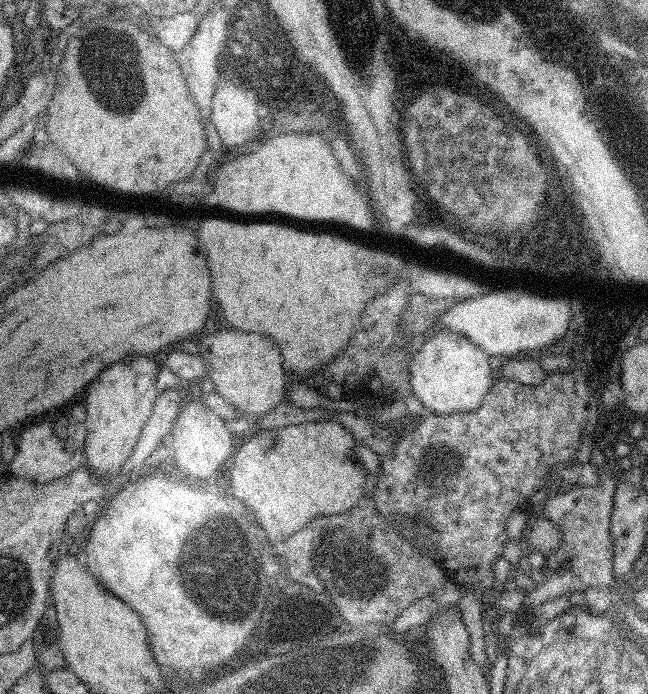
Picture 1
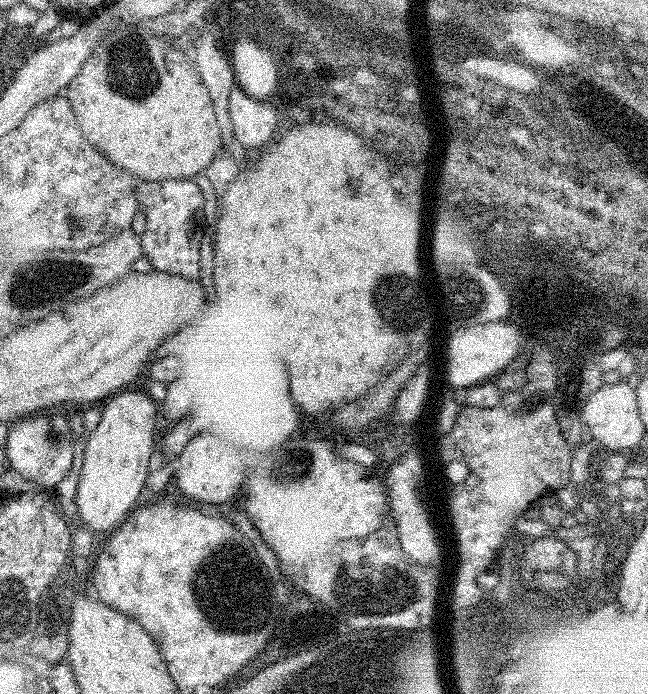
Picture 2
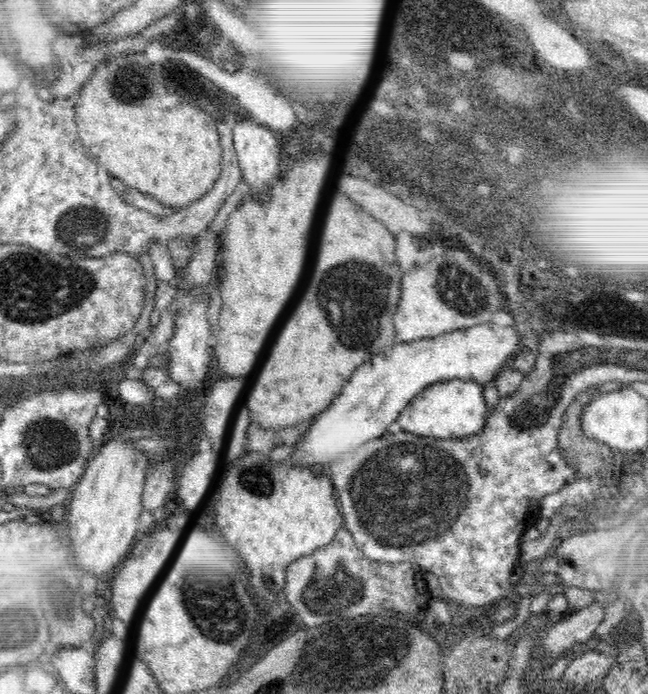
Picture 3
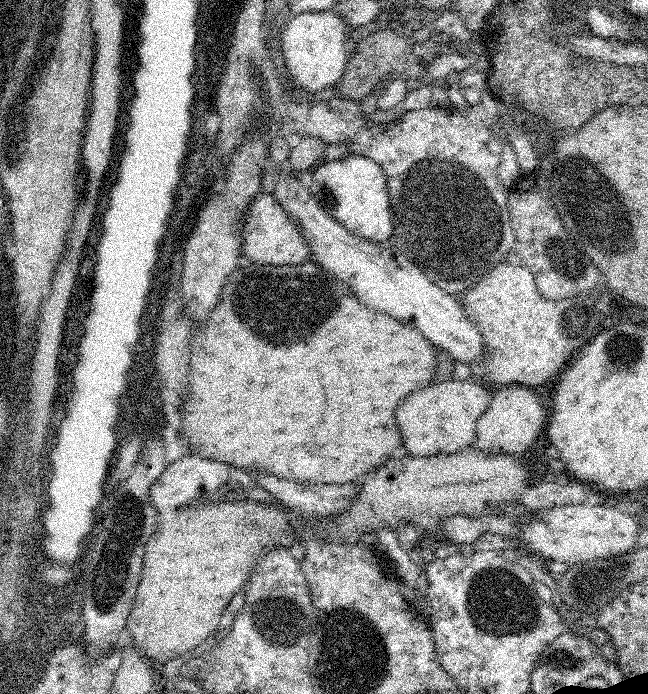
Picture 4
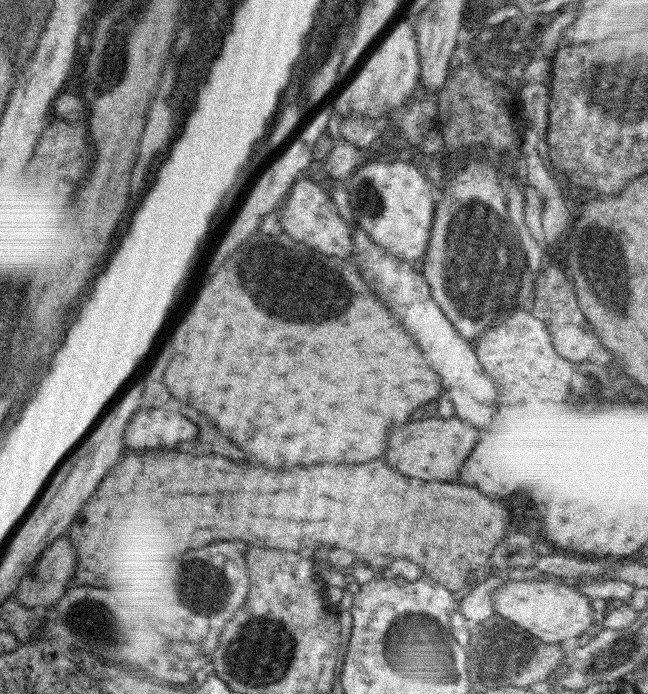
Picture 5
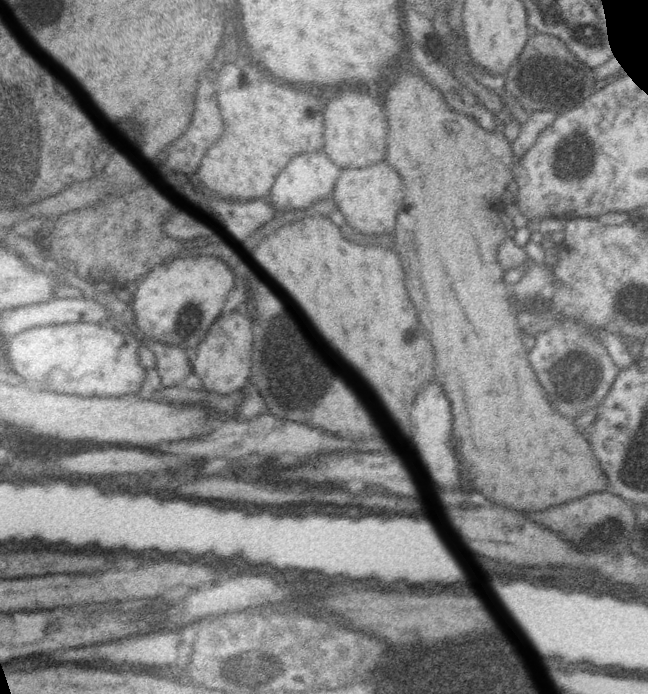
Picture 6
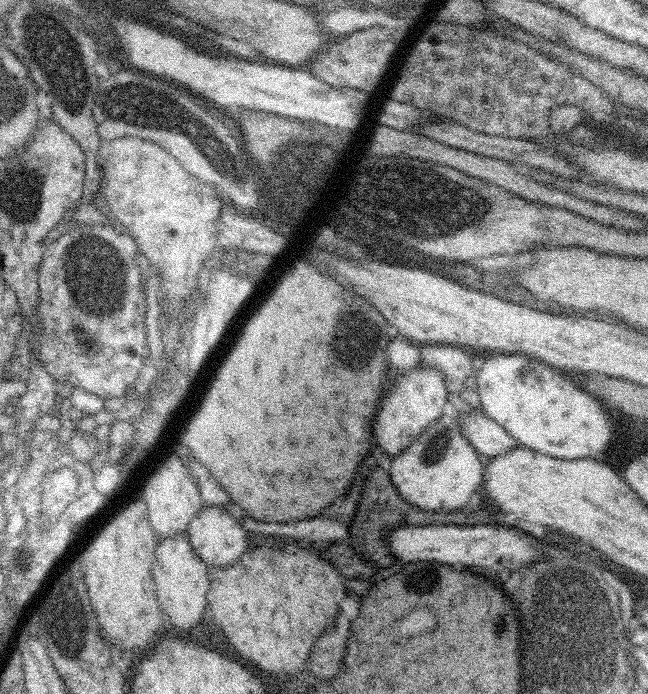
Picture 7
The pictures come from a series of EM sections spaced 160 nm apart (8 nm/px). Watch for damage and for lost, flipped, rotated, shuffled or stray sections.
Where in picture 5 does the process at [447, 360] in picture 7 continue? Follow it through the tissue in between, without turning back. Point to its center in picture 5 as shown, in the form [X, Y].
[344, 157]

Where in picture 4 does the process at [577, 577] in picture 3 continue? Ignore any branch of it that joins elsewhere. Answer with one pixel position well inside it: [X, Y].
[474, 4]

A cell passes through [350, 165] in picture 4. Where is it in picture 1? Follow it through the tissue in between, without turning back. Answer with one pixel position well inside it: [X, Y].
[450, 375]

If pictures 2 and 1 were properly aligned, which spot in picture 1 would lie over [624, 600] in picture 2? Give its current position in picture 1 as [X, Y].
[635, 589]

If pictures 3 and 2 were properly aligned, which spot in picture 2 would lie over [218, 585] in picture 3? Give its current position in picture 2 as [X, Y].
[241, 588]

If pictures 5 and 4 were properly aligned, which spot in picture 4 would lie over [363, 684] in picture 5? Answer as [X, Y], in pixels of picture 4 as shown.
[461, 661]

